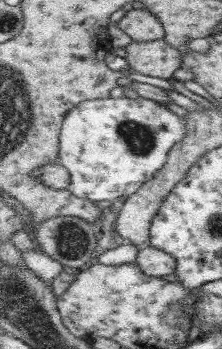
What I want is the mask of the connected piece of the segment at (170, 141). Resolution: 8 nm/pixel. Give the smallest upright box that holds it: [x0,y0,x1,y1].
[60,98,188,202]

